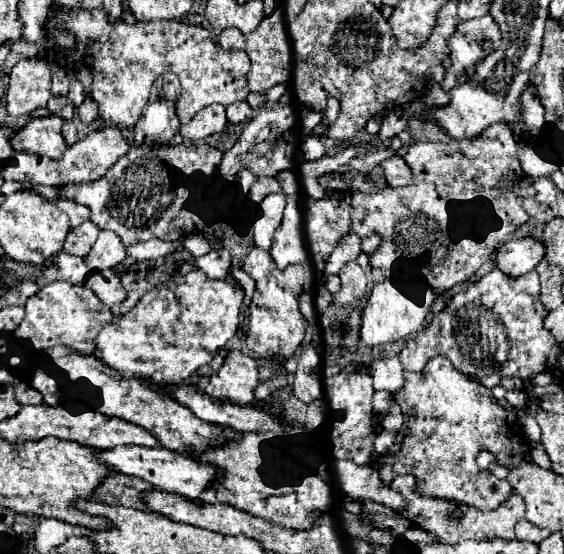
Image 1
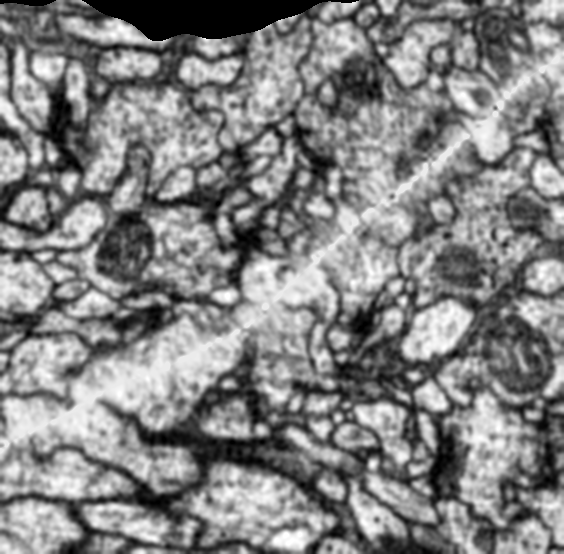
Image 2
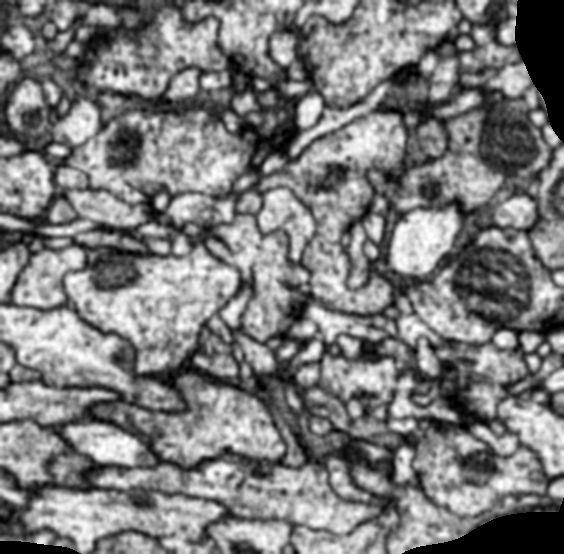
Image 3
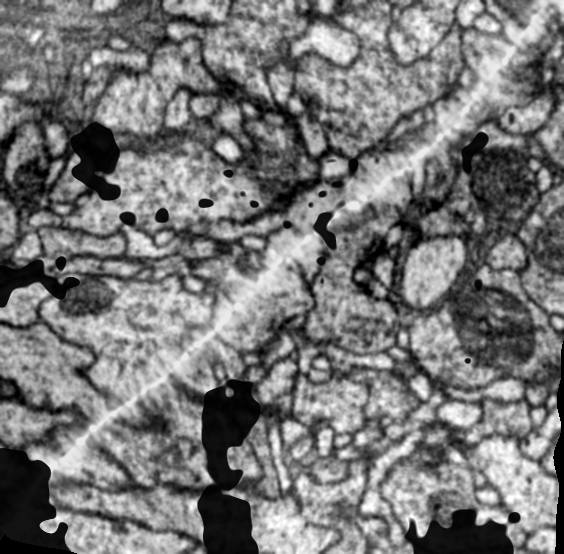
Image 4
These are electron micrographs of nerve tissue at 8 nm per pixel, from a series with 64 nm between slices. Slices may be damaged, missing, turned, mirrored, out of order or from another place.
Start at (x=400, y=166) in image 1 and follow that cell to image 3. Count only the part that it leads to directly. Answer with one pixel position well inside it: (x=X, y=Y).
(x=434, y=140)

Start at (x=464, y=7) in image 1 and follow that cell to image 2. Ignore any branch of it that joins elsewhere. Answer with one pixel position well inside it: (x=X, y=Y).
(x=465, y=55)

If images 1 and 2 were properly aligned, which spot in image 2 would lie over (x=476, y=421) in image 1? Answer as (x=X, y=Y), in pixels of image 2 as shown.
(x=509, y=448)

